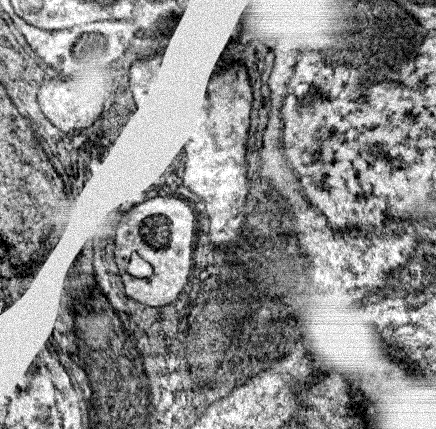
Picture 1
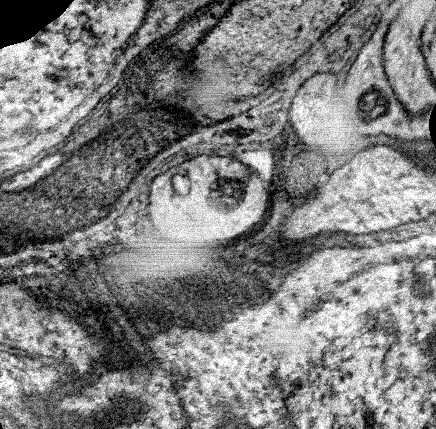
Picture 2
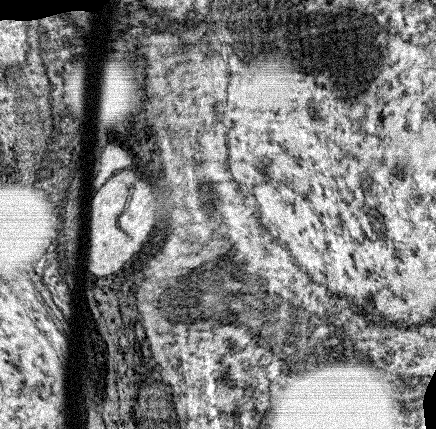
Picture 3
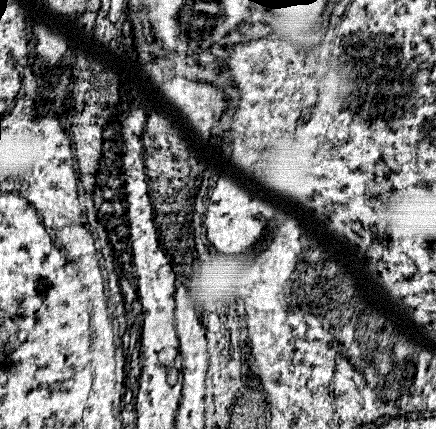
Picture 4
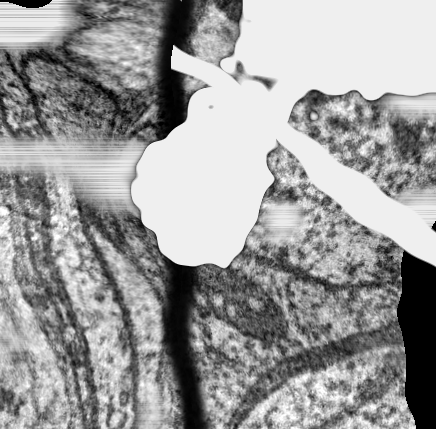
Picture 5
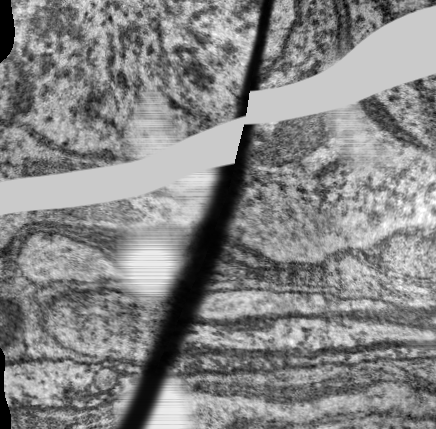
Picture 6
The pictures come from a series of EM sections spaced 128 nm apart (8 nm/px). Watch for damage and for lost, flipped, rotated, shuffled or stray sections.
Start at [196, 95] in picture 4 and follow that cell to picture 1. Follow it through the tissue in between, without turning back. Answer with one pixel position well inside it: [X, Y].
[69, 104]

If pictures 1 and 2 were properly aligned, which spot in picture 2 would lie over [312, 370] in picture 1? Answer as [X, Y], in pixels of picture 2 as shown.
[148, 383]

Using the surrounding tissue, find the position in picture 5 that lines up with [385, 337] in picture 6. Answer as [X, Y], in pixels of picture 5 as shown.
[112, 396]

